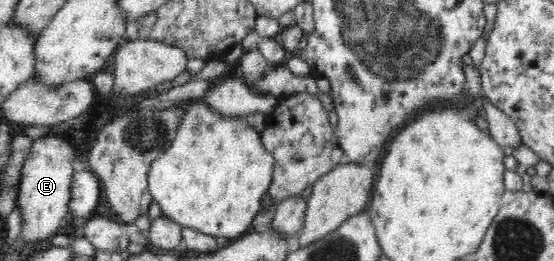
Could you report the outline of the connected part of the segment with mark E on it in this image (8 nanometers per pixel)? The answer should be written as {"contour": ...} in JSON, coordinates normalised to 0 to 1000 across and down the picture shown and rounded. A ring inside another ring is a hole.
{"contour":[[[78,521],[58,548],[36,659],[31,743],[31,789],[40,835],[38,916],[42,923],[65,931],[103,897],[110,843],[125,808],[132,667],[137,667],[132,648],[135,605],[139,605],[139,575],[117,529]]]}

